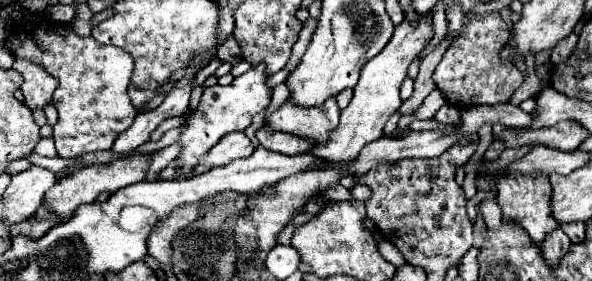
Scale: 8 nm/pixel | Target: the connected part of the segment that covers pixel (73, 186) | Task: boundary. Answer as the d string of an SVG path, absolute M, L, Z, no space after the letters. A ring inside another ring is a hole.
M133 154L133 156L125 156L125 158L117 158L109 164L101 164L101 166L89 166L89 168L81 168L75 170L71 176L61 178L55 182L55 186L45 194L45 204L57 214L61 216L59 222L65 222L73 216L73 212L87 202L95 202L97 196L101 192L117 192L129 184L137 184L141 180L147 178L147 170L149 170L149 154Z

